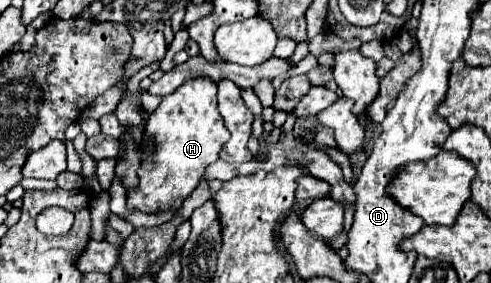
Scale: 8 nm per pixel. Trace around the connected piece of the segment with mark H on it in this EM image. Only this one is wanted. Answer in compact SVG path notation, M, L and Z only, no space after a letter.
M210 78L188 80L176 92L162 98L160 106L150 114L146 134L154 136L156 152L142 160L142 168L138 170L140 184L136 190L128 190L128 208L148 214L170 208L178 210L202 180L206 166L218 160L218 152L230 138L230 132L218 114L216 90L218 86Z

